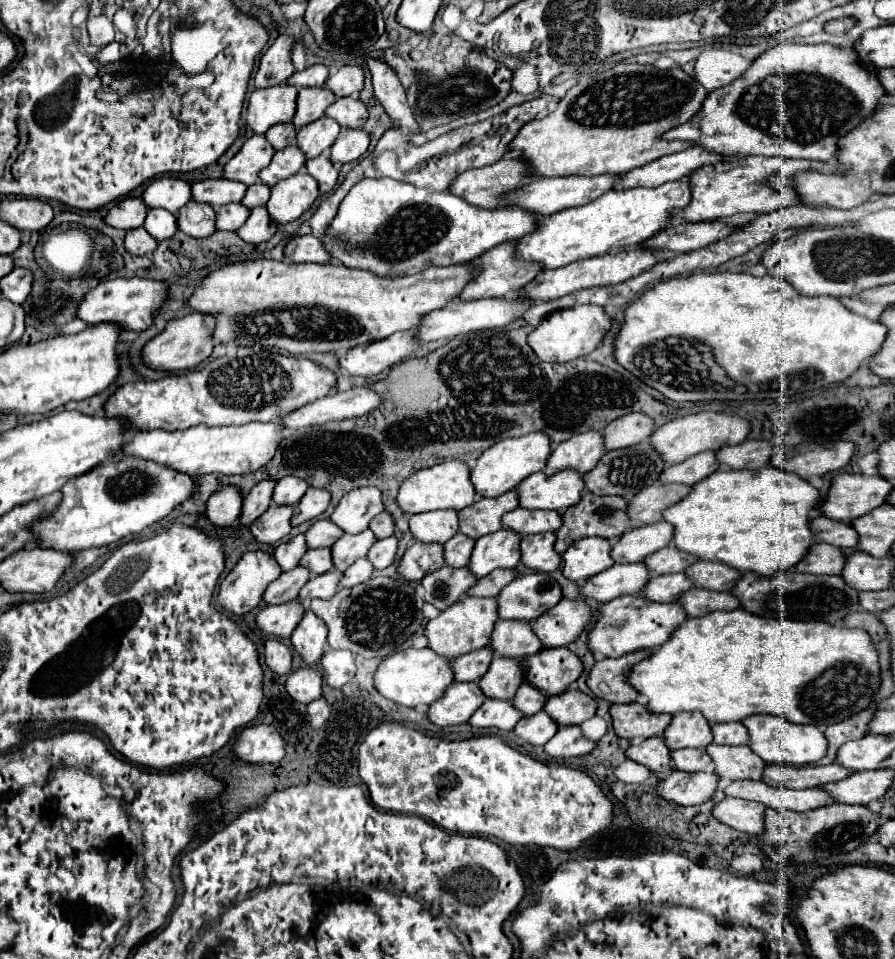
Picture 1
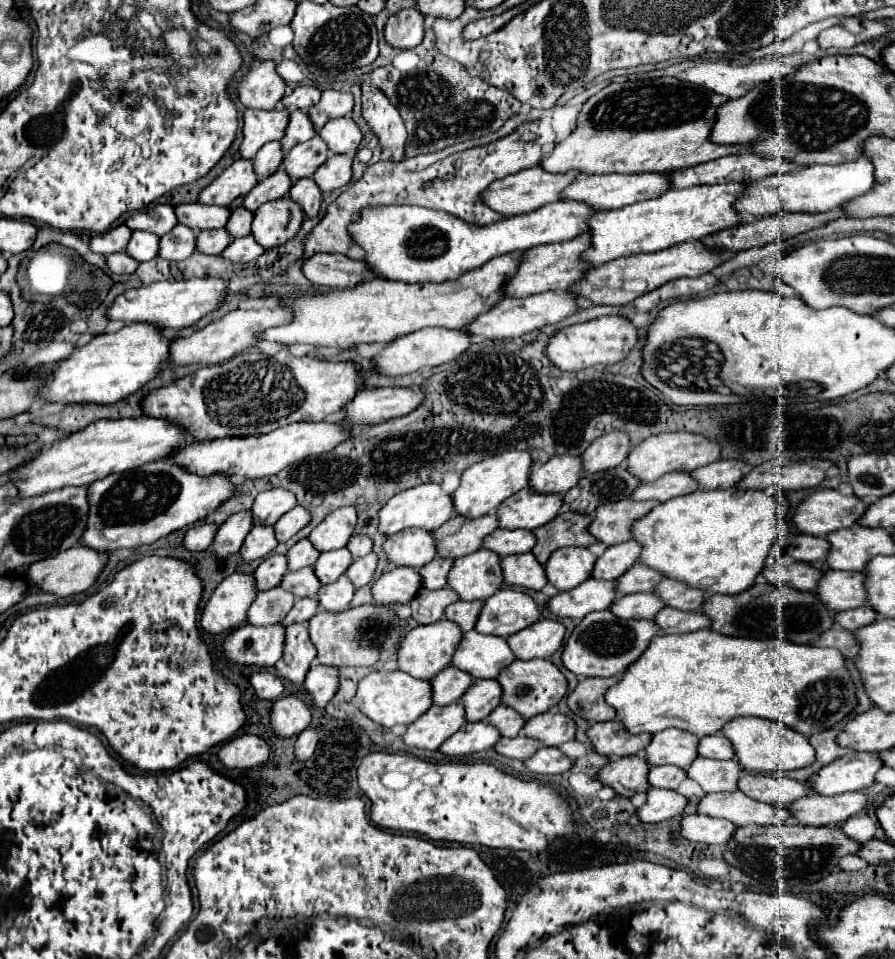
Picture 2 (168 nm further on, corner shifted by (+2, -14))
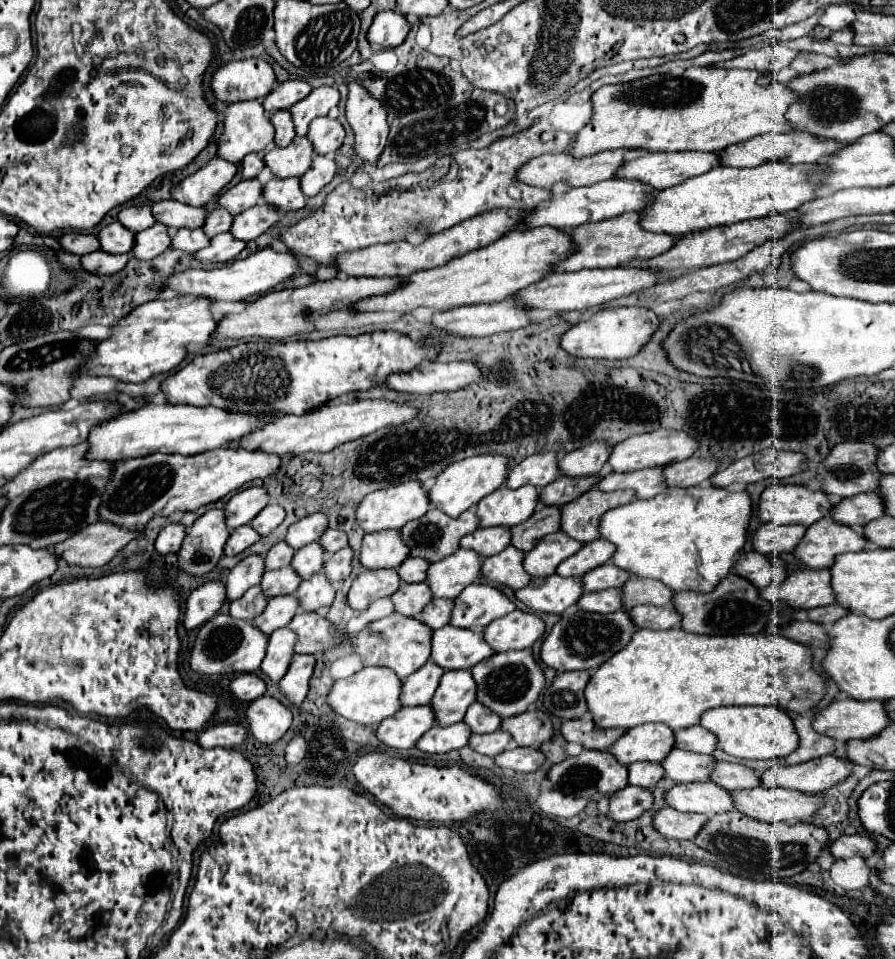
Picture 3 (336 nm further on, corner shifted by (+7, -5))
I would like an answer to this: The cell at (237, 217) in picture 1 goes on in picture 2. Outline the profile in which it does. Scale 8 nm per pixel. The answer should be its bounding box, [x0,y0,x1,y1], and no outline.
[196,228,232,254]

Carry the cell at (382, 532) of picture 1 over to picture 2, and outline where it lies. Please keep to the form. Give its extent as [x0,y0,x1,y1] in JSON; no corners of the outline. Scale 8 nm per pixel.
[346,534,374,558]

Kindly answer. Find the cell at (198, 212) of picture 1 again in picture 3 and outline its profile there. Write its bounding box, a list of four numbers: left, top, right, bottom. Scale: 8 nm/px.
[131,223,171,259]

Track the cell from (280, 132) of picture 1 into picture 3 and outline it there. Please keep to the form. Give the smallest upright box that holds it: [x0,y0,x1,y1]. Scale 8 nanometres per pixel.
[243,153,265,179]

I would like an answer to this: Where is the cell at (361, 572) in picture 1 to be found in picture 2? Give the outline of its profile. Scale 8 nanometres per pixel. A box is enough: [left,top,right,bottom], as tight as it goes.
[318,574,354,612]

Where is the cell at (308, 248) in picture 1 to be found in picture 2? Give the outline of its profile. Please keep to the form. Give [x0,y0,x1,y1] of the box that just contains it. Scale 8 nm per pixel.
[302,254,368,288]

